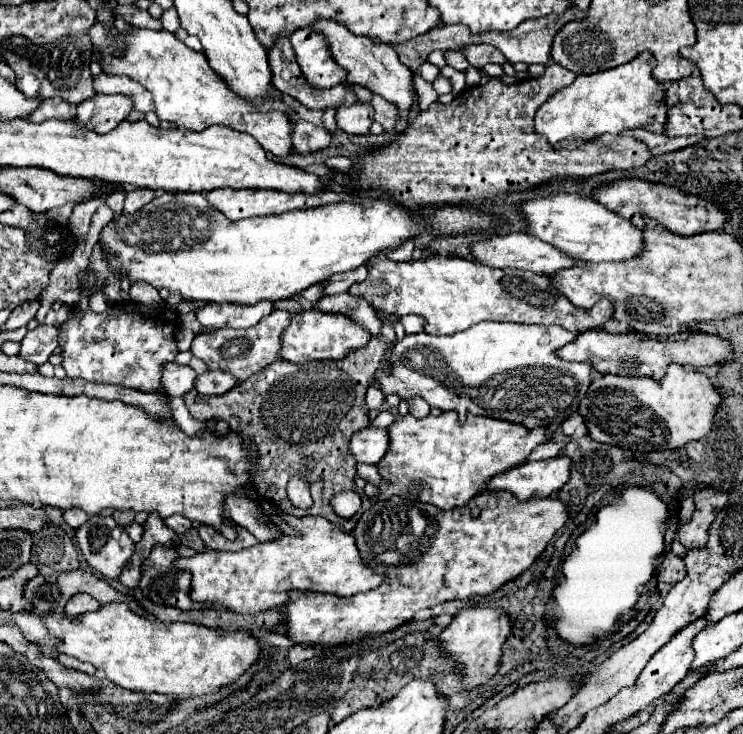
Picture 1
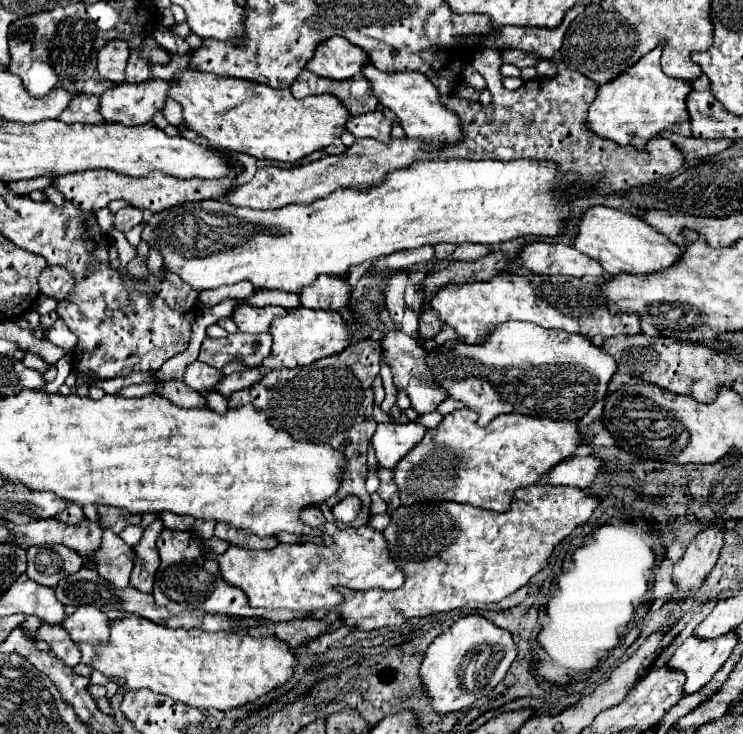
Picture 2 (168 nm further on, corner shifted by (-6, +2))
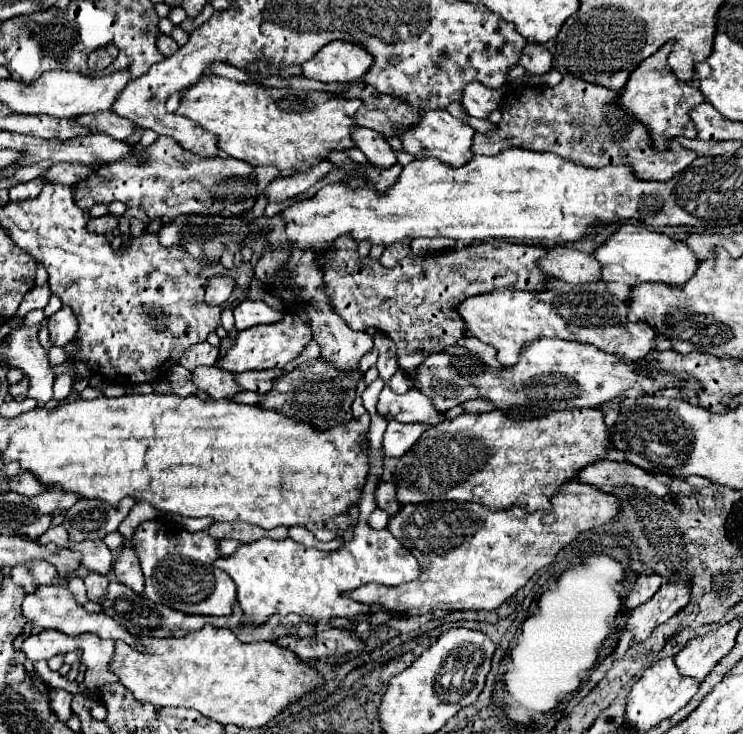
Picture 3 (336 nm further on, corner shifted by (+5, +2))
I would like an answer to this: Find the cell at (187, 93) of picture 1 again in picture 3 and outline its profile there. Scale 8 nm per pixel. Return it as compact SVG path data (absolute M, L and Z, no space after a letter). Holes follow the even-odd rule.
M207 74L205 80L199 80L195 86L189 88L189 92L185 94L185 98L181 100L181 106L179 106L177 114L185 116L185 118L189 118L193 122L197 122L201 128L205 128L211 134L219 136L219 150L223 150L231 158L249 162L251 166L275 166L277 170L305 172L305 170L313 168L313 164L319 164L319 162L327 160L329 152L333 152L333 150L349 150L349 148L355 146L355 142L351 140L351 128L357 126L357 122L353 120L353 114L357 112L357 108L359 108L359 100L349 100L349 98L343 98L343 96L337 96L337 94L331 94L331 92L311 92L311 96L309 96L307 92L295 90L295 88L263 88L257 82L237 82L237 80L227 80L227 78L221 78L221 76Z

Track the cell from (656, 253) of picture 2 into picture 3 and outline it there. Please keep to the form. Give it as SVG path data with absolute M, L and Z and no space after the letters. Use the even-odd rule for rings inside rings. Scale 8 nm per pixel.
M623 224L603 246L593 254L603 266L605 282L623 282L627 286L637 286L643 282L659 282L667 286L683 286L697 272L699 260L685 242L673 240L665 234L651 232L645 226Z

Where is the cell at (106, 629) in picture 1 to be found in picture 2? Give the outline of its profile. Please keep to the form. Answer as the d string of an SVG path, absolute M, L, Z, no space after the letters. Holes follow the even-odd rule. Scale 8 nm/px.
M128 614L124 618L110 620L110 638L98 644L78 644L82 652L82 663L94 666L106 676L122 678L128 690L148 688L158 694L166 694L178 702L184 702L194 708L216 708L228 710L242 706L246 702L254 702L258 696L270 692L272 688L284 684L294 672L294 654L286 642L280 642L274 636L268 638L252 638L248 634L236 632L202 632L202 630L174 630L164 624L150 622L136 614Z

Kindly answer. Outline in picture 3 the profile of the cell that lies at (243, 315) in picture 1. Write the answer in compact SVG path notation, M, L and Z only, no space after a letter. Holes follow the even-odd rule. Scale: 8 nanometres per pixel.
M245 300L233 310L233 314L235 314L235 328L237 330L247 330L257 324L275 324L285 316L285 312L271 308L261 300L259 302Z

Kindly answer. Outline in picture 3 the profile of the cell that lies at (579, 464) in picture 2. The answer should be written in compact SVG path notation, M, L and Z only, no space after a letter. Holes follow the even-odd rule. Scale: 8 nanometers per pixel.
M597 462L593 466L587 466L579 474L579 482L597 486L605 492L611 492L617 486L635 486L645 488L657 498L671 498L669 486L665 486L657 476L629 464L629 462Z

